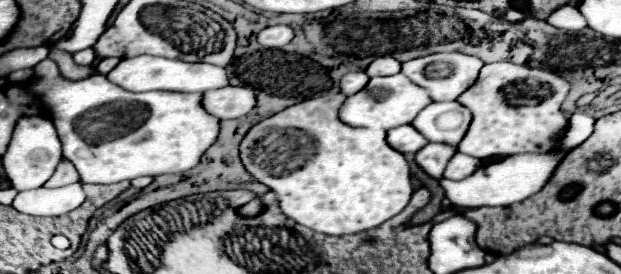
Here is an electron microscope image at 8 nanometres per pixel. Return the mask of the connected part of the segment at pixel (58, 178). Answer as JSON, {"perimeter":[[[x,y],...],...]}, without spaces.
{"perimeter":[[[61,158],[59,162],[59,168],[55,170],[55,174],[51,176],[51,180],[47,180],[47,188],[59,188],[59,186],[67,186],[67,184],[73,184],[77,182],[77,172],[75,172],[75,166],[71,164],[71,160],[67,158]]]}

